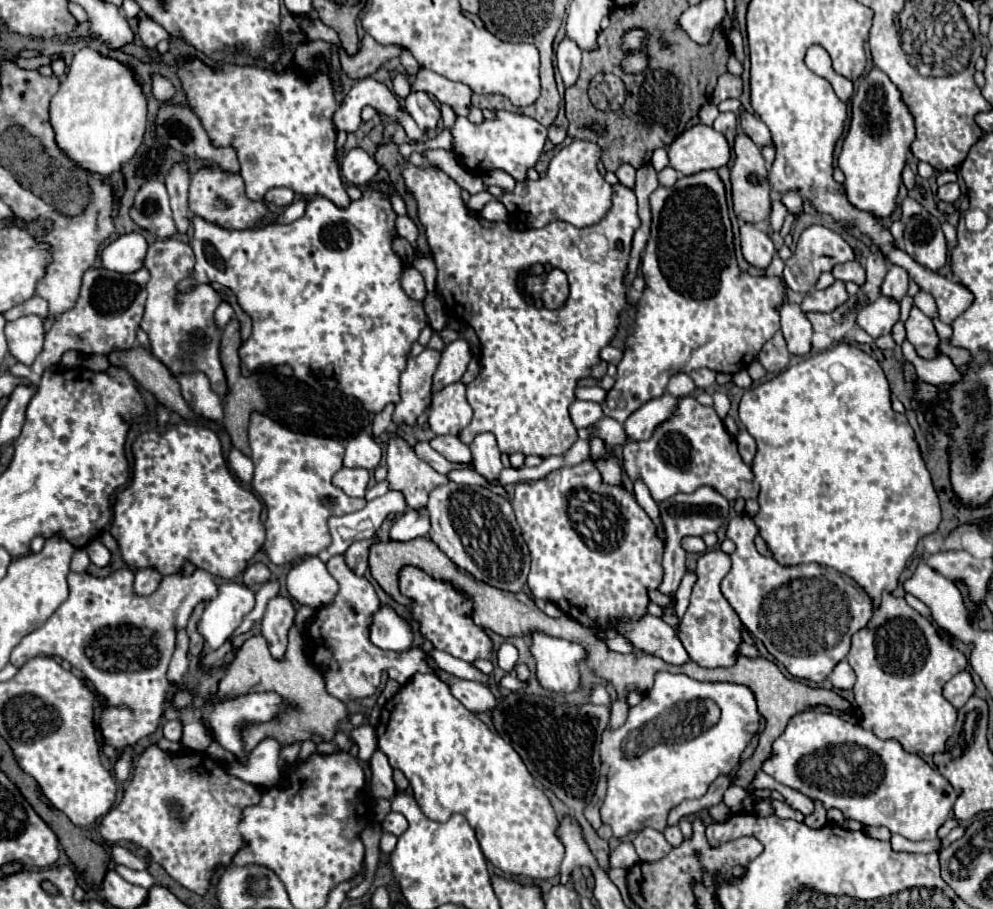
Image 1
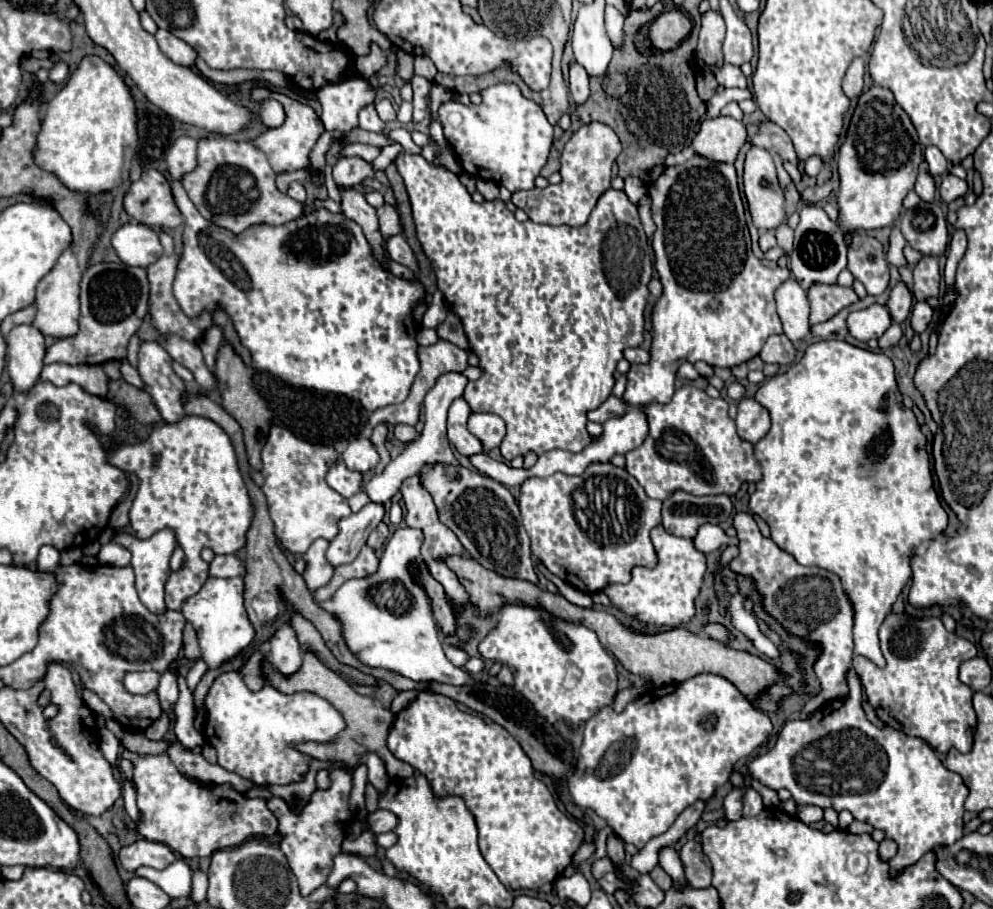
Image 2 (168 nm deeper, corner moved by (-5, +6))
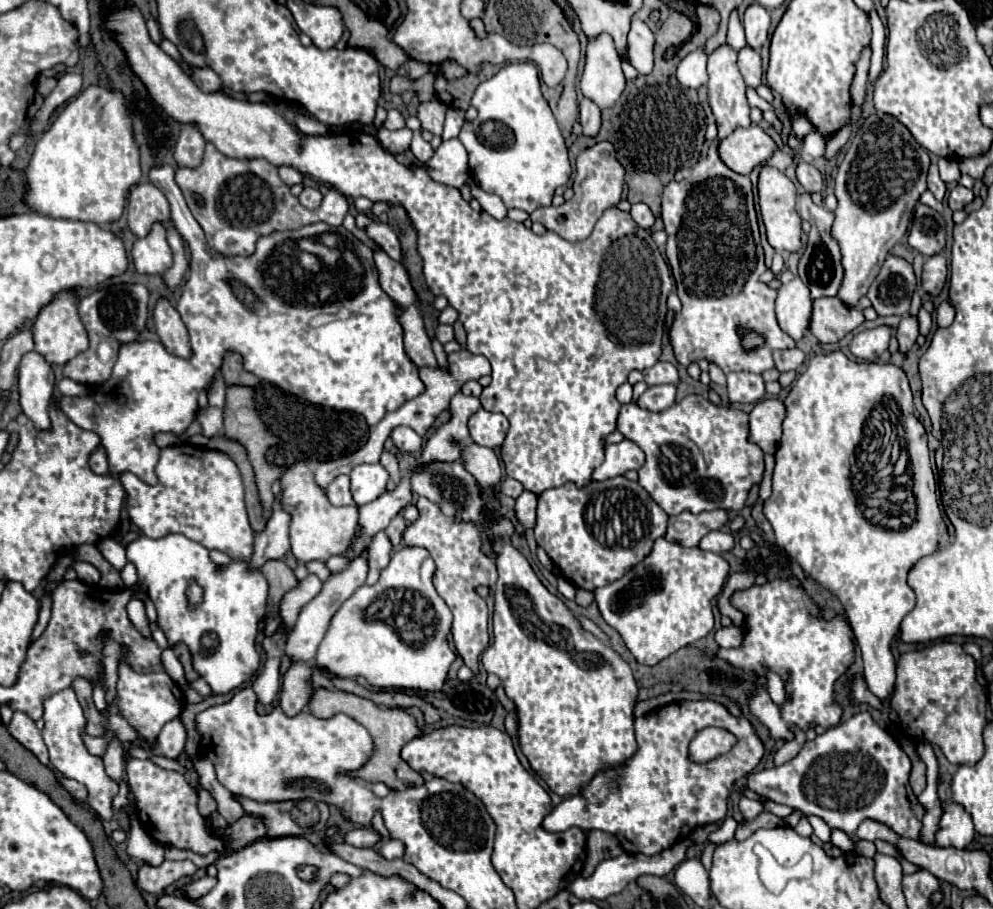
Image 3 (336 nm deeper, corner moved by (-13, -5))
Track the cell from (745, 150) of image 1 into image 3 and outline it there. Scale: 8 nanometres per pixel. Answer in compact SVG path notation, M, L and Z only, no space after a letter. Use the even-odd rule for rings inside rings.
M763 166L759 174L759 204L761 216L767 228L767 240L777 252L799 252L801 250L801 218L795 210L795 184L779 170L771 166Z

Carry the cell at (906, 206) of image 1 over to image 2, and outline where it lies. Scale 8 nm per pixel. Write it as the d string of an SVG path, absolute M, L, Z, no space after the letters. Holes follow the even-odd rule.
M925 161L921 163L921 171L919 171L919 177L917 177L917 183L915 183L915 193L917 193L923 201L927 201L927 203L933 201L935 183L933 183L931 175L927 173L927 163L925 163Z

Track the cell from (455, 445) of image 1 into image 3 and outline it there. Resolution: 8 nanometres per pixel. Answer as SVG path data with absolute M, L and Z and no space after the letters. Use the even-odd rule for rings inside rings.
M623 440L619 444L609 444L605 448L603 464L595 468L593 480L607 480L625 474L627 470L639 470L643 462L645 462L645 454L635 442Z

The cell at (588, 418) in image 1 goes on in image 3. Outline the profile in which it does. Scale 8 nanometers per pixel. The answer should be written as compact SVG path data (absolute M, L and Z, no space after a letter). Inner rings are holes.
M685 396L679 404L663 412L649 412L639 408L635 402L621 406L617 430L641 446L645 453L645 463L639 468L639 484L651 494L651 498L669 514L681 514L689 510L699 514L703 510L741 510L745 506L747 494L753 484L759 484L763 478L763 452L757 444L749 442L749 414L731 406L711 404L703 396Z

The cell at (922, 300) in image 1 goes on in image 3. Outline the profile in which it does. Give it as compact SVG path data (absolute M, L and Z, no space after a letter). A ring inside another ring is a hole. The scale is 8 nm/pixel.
M943 254L929 256L927 262L923 264L923 276L921 276L921 286L925 292L931 296L937 296L947 280L947 262Z

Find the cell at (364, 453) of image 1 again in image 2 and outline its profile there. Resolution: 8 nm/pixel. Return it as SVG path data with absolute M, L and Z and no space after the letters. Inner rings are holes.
M355 439L347 445L347 449L341 453L341 459L345 465L353 471L367 473L379 463L379 455L369 439Z

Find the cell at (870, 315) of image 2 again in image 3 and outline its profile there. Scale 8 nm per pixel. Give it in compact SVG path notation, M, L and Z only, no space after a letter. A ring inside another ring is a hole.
M889 326L863 330L853 338L853 342L849 344L849 350L855 358L873 362L877 356L881 356L887 350L889 338L891 338L891 328Z

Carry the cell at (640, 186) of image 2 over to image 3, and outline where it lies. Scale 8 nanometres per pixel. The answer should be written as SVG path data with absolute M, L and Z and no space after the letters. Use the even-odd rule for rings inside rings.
M643 202L633 204L633 208L631 208L631 218L635 220L637 226L641 226L641 228L645 228L645 230L649 230L649 228L655 224L655 216L651 214L649 206L643 204Z

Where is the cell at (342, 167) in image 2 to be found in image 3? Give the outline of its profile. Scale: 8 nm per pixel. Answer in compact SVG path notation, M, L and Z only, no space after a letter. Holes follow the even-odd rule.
M207 142L207 146L205 146L205 154L203 154L201 166L197 166L197 168L177 168L175 170L175 182L181 188L183 198L185 198L187 206L189 206L193 218L203 228L207 246L211 250L215 250L217 254L227 256L227 258L253 254L257 238L263 236L263 234L271 234L275 230L297 230L297 228L303 228L307 224L313 224L313 222L327 222L331 226L341 226L343 218L345 218L345 214L349 210L349 200L343 198L343 194L339 194L337 190L329 190L325 194L325 198L323 198L323 202L321 202L319 208L307 210L307 208L303 208L299 204L299 198L295 198L289 192L289 186L279 178L277 168L271 166L267 160L263 160L263 158L235 160L235 158L229 158L229 156L221 154L211 142ZM195 194L201 194L205 198L203 206L199 206L195 202L195 198L193 198Z

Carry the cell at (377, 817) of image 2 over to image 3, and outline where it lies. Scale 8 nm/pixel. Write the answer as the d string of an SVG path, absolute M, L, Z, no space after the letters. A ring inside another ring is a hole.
M355 828L343 834L343 842L355 846L355 848L373 848L381 836L373 828Z

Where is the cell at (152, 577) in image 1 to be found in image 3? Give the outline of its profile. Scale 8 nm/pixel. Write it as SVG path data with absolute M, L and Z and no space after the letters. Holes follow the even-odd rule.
M169 534L165 538L147 538L141 536L127 546L127 560L135 564L139 574L139 584L147 590L157 608L159 626L165 632L171 644L183 642L187 644L195 672L211 686L213 694L229 694L247 682L259 668L259 652L255 646L259 620L265 616L267 604L267 580L259 568L253 568L247 562L233 560L227 566L219 566L209 558L209 550L197 542L191 542L183 534ZM191 582L197 582L203 590L203 600L197 606L191 606L187 600L186 590Z

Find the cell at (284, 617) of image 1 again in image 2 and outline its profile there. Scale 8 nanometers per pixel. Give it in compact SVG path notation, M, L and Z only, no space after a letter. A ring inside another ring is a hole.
M281 625L275 635L267 641L269 661L283 675L291 675L301 667L301 647L291 625Z

